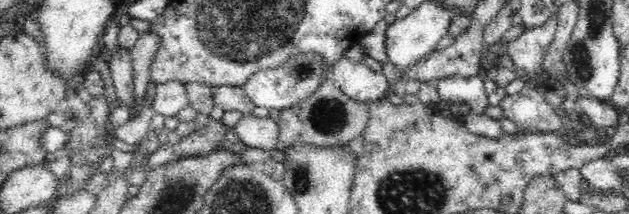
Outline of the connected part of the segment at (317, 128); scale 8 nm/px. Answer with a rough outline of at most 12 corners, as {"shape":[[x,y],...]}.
{"shape":[[329,77],[306,100],[269,109],[277,149],[346,145],[369,121],[369,105]]}

